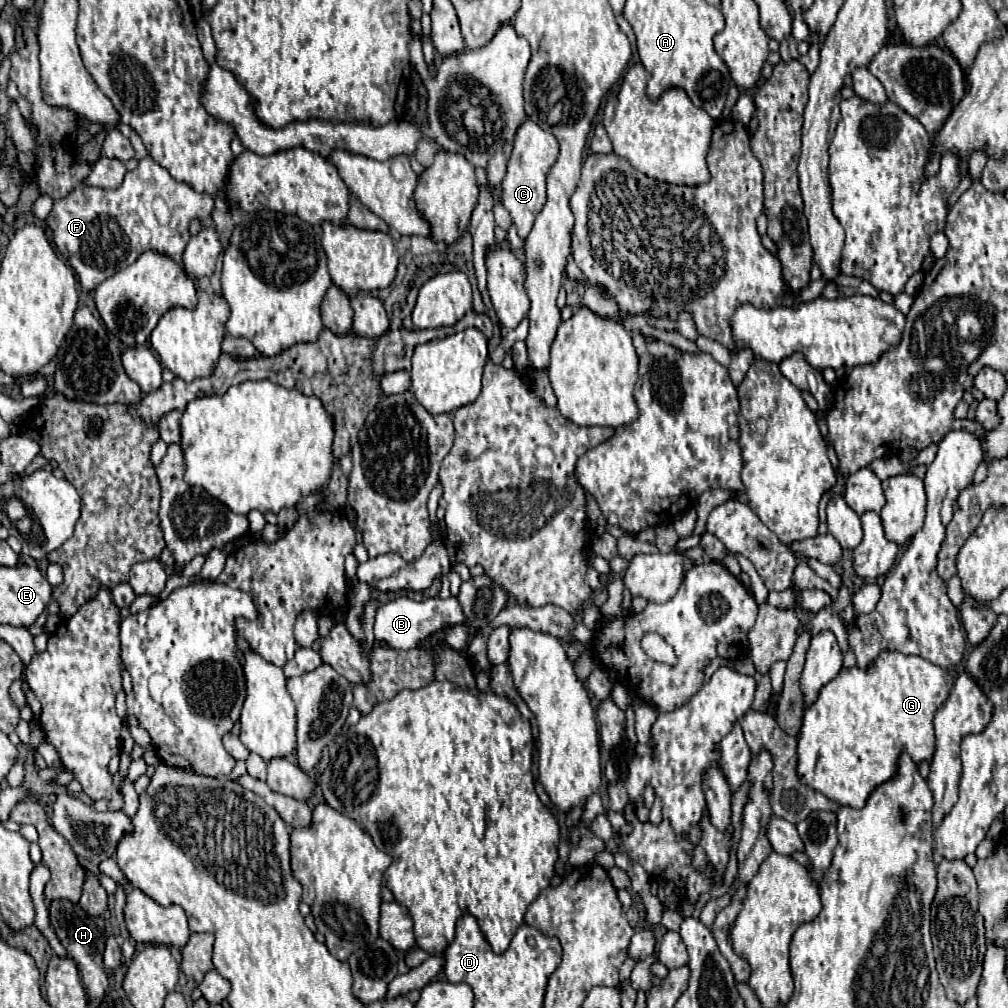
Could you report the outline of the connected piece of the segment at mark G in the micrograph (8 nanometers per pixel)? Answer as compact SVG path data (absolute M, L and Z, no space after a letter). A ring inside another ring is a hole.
M885 651L877 657L869 671L857 667L843 669L833 681L829 681L813 707L805 709L801 735L797 739L799 765L797 773L803 783L821 791L839 805L849 805L861 809L875 787L893 779L899 769L901 751L905 751L917 765L921 761L931 761L935 753L933 735L933 715L943 705L951 691L951 681L947 673L915 655L901 655L897 651Z

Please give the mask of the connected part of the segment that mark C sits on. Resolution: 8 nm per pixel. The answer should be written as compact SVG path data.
M527 119L515 135L515 143L513 143L513 155L507 163L507 175L501 183L503 189L503 207L511 213L511 219L517 227L517 233L521 239L525 239L533 227L533 219L541 213L541 207L545 205L547 199L547 189L545 189L545 181L547 175L551 171L551 167L555 165L559 157L559 143L553 135L549 135L547 131L543 131L537 123L533 123L531 119Z

